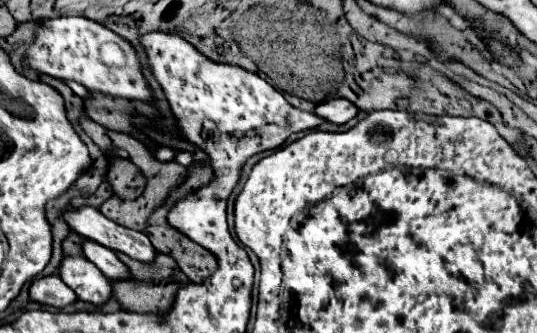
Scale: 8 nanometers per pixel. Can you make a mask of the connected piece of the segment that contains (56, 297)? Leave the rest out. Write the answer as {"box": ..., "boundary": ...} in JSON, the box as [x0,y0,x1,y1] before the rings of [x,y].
{"box":[30,275,76,309],"boundary":[[[48,275],[48,277],[34,279],[30,283],[30,299],[42,305],[62,309],[76,301],[76,293],[72,293],[72,289],[64,285],[64,281],[58,275]]]}

